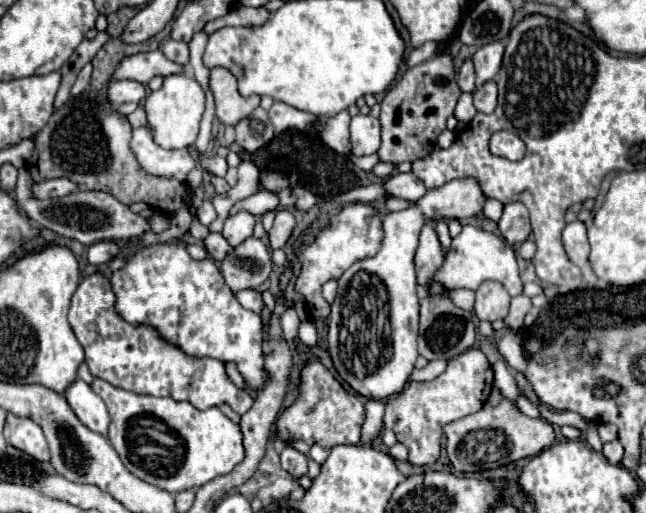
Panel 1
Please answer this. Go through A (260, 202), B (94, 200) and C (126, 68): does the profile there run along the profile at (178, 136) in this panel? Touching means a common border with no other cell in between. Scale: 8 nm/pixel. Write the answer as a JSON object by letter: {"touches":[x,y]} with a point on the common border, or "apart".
{"A":"apart","B":"apart","C":{"touches":[175,73]}}

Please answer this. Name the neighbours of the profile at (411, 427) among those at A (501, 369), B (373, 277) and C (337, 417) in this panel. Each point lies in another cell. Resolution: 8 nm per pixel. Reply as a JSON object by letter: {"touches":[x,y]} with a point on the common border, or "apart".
{"A":{"touches":[493,376]},"B":{"touches":[399,392]},"C":"apart"}

